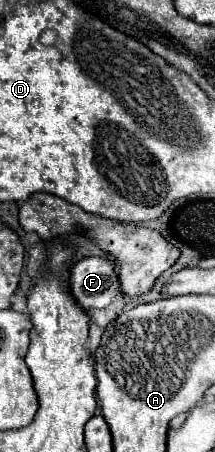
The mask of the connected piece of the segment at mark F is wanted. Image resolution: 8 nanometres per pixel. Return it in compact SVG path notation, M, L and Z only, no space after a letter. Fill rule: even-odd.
M88 256L70 268L68 290L84 310L110 306L118 288L118 274L106 258Z

